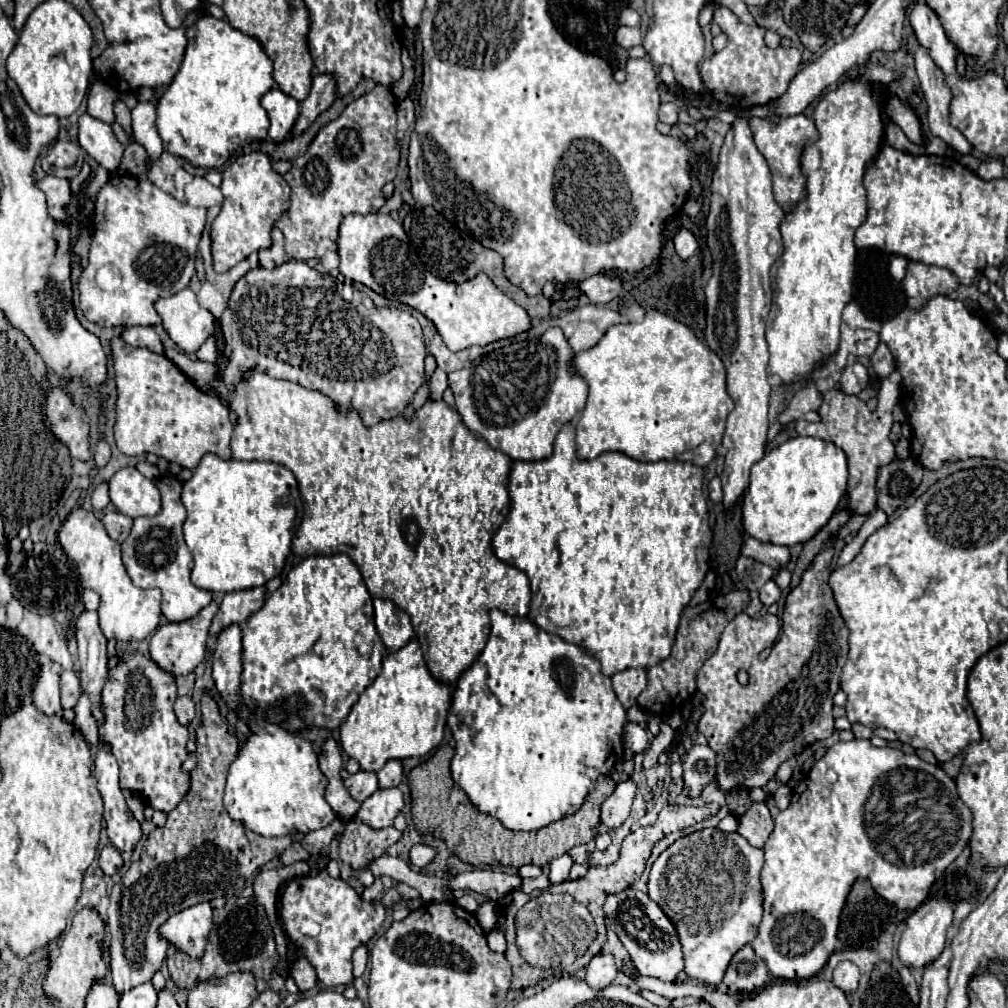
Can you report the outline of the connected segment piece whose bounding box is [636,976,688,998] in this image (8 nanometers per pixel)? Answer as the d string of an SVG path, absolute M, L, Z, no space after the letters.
M636 978L636 984L638 988L648 988L664 998L676 998L676 996L686 996L688 994L688 986L682 986L682 984L674 984L674 982L664 982L664 980L658 980L658 978Z

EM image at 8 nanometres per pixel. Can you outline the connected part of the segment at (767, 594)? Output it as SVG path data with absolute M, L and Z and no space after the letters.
M768 580L768 582L760 588L760 600L762 600L762 604L764 604L764 606L770 606L770 604L778 602L778 598L780 598L780 588L776 586L774 580Z

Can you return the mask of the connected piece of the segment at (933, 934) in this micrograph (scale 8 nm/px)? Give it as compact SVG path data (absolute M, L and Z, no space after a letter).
M934 898L920 906L908 920L906 920L906 930L900 938L898 944L898 958L904 966L910 968L924 968L924 964L932 964L936 956L944 950L946 944L946 932L952 926L952 902L946 898Z

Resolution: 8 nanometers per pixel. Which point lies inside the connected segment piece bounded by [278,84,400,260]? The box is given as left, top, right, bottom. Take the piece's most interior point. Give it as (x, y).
(351, 158)

